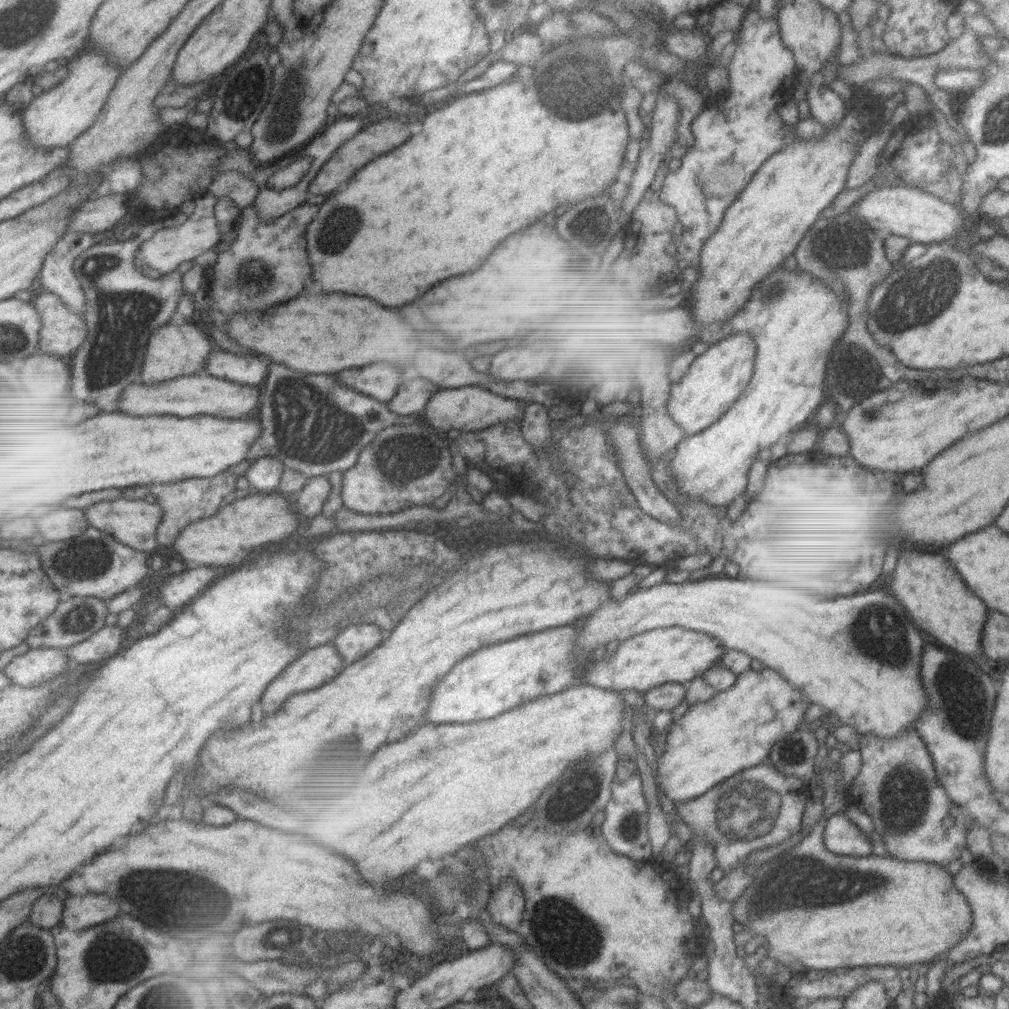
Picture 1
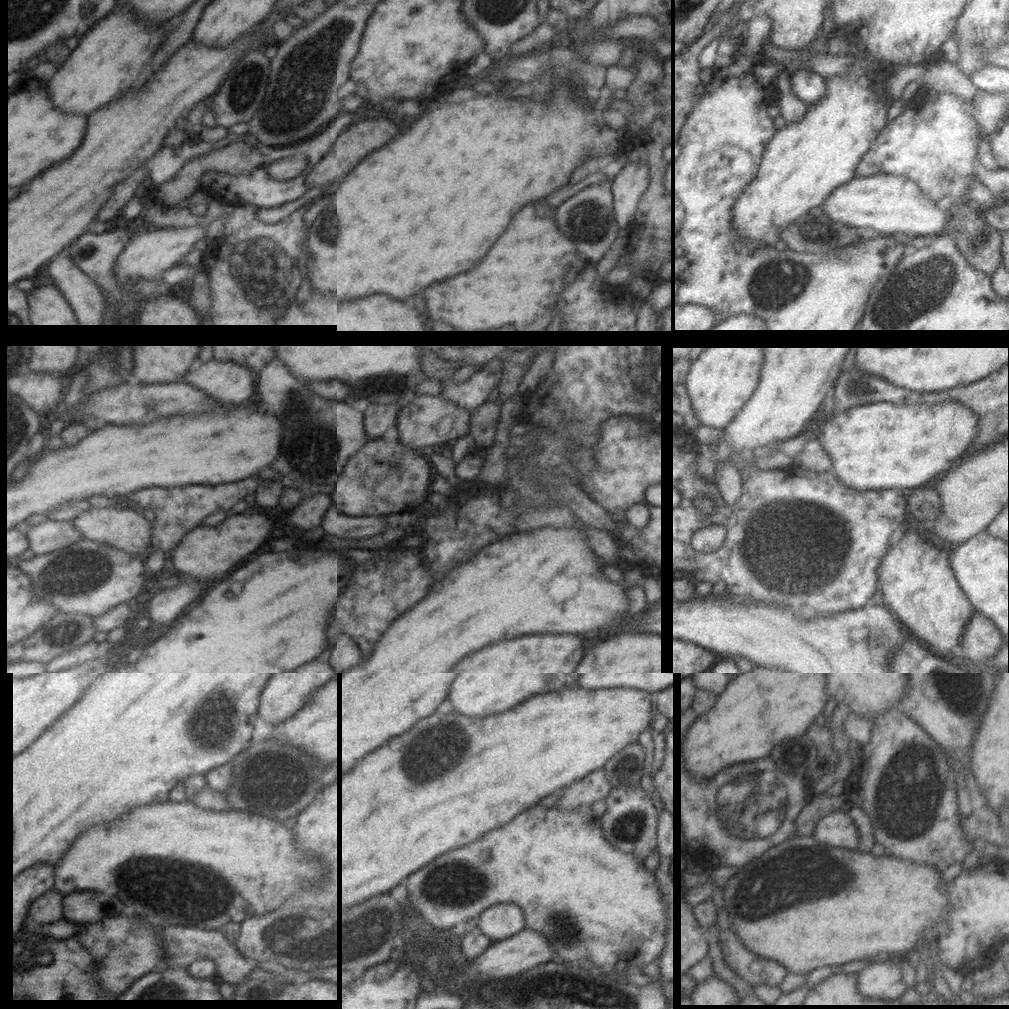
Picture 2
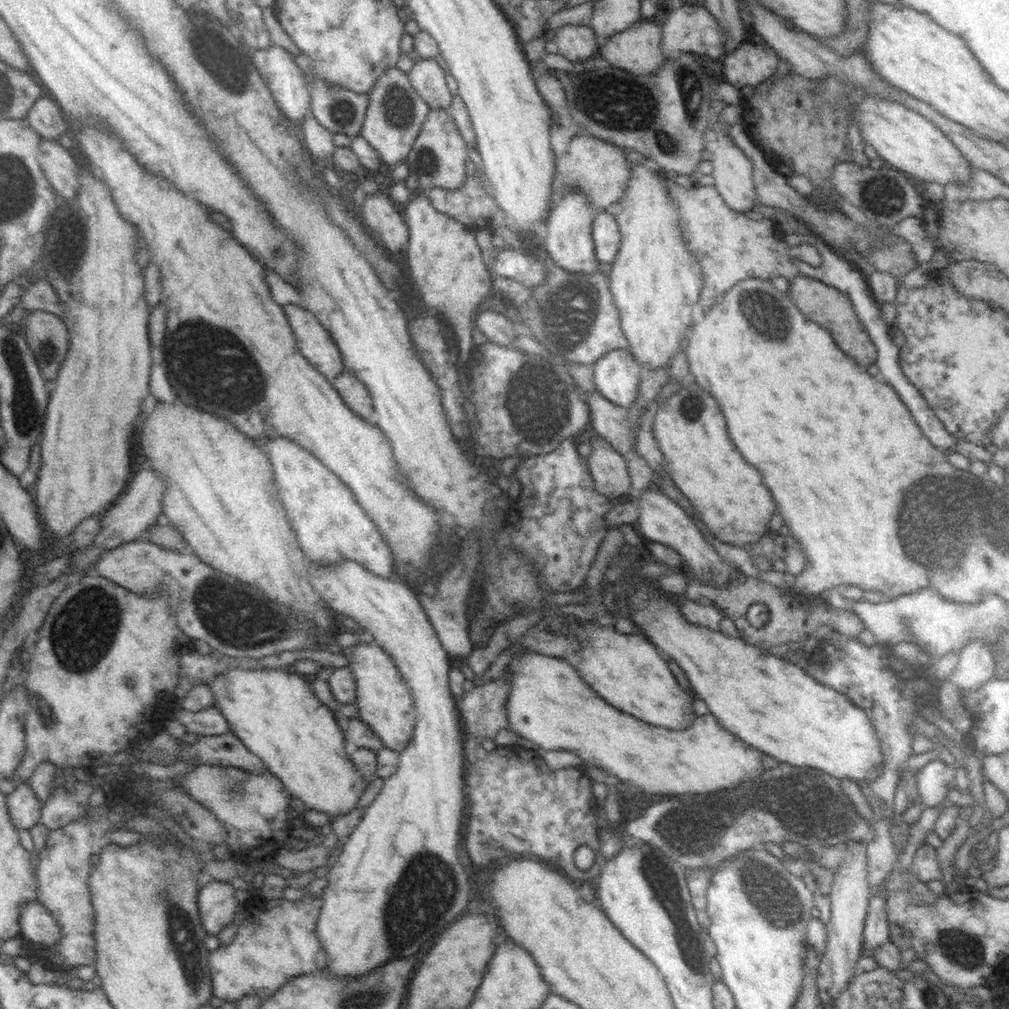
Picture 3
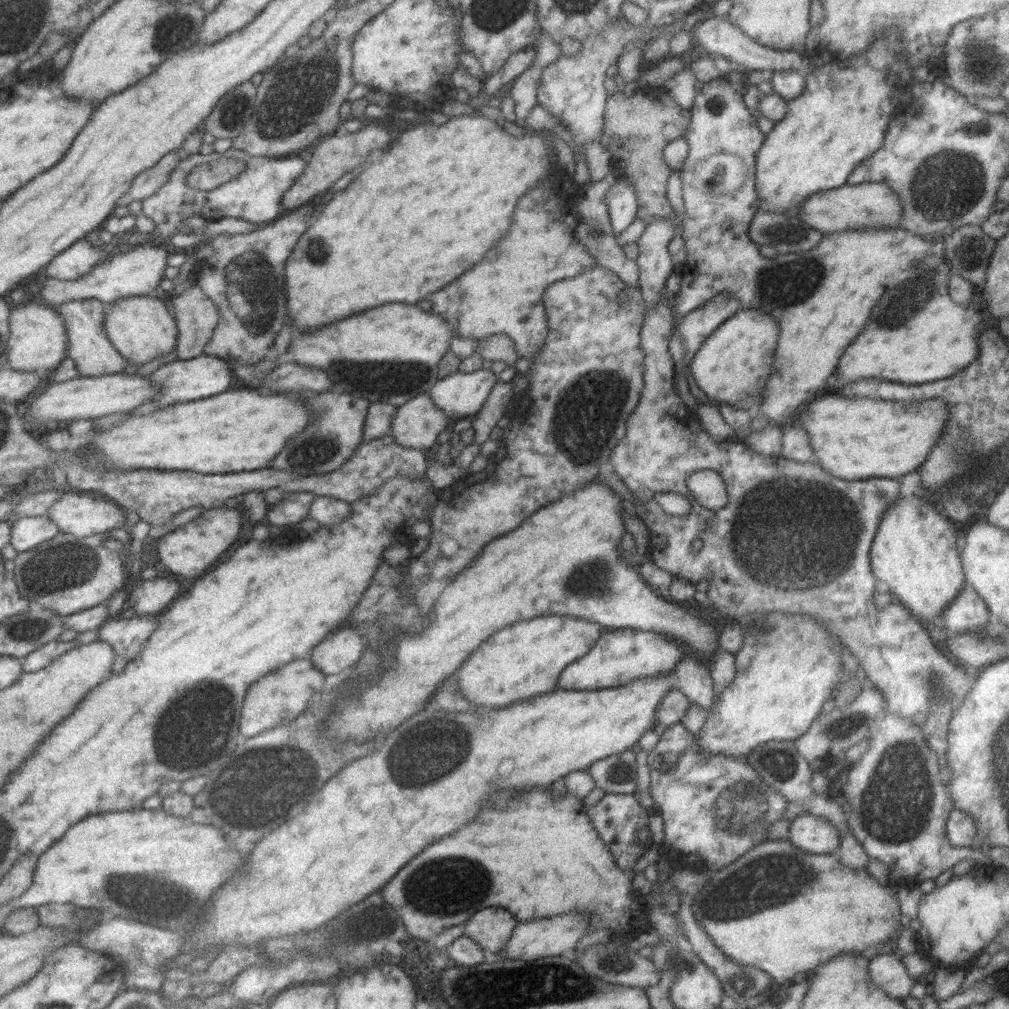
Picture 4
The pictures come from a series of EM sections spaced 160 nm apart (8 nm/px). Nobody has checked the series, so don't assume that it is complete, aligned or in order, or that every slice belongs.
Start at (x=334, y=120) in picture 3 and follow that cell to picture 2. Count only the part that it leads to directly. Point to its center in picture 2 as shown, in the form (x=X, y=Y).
(x=64, y=632)

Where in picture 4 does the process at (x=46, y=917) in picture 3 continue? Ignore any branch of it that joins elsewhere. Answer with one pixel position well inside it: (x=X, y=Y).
(x=886, y=971)

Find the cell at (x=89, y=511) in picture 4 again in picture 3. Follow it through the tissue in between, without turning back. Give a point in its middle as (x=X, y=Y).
(x=438, y=154)

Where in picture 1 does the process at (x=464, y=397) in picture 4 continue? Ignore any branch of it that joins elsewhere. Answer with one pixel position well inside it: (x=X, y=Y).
(x=528, y=363)

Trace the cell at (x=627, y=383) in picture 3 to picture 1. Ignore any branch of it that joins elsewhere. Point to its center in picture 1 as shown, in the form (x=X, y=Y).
(x=380, y=381)

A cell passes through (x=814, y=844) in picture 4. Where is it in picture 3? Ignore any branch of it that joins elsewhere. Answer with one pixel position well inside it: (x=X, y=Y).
(x=217, y=901)

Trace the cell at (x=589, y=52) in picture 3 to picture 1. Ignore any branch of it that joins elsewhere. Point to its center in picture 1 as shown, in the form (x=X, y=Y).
(x=44, y=377)

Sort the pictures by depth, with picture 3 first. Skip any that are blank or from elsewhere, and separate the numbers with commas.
3, 1, 2, 4

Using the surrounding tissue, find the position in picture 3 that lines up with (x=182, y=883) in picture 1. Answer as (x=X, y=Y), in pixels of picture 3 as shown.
(x=85, y=237)

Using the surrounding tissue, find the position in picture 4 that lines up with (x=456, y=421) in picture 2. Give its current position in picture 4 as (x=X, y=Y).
(x=468, y=412)

